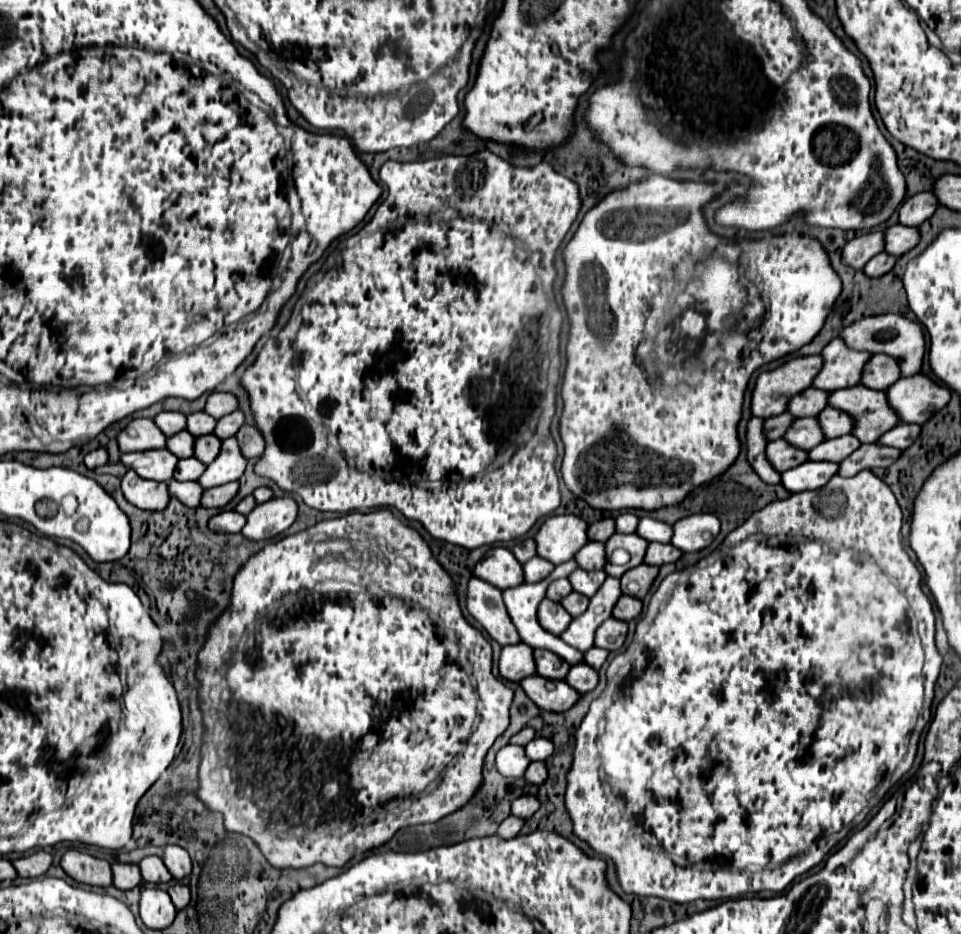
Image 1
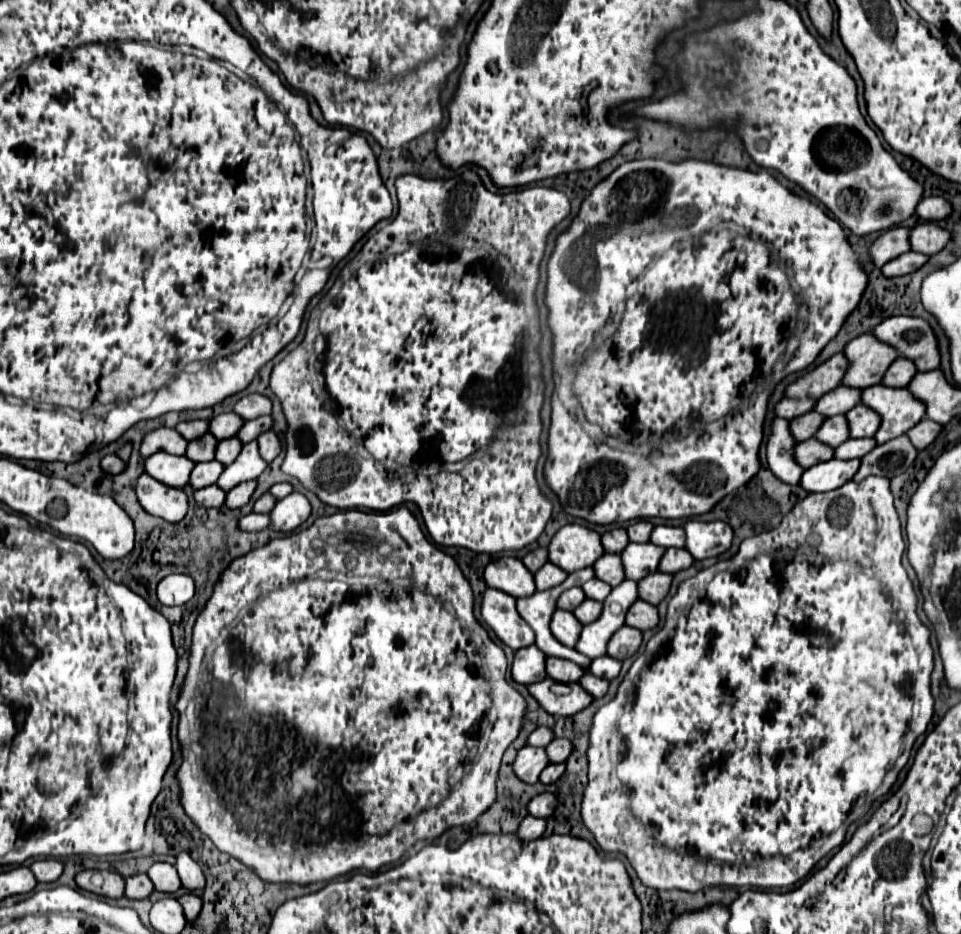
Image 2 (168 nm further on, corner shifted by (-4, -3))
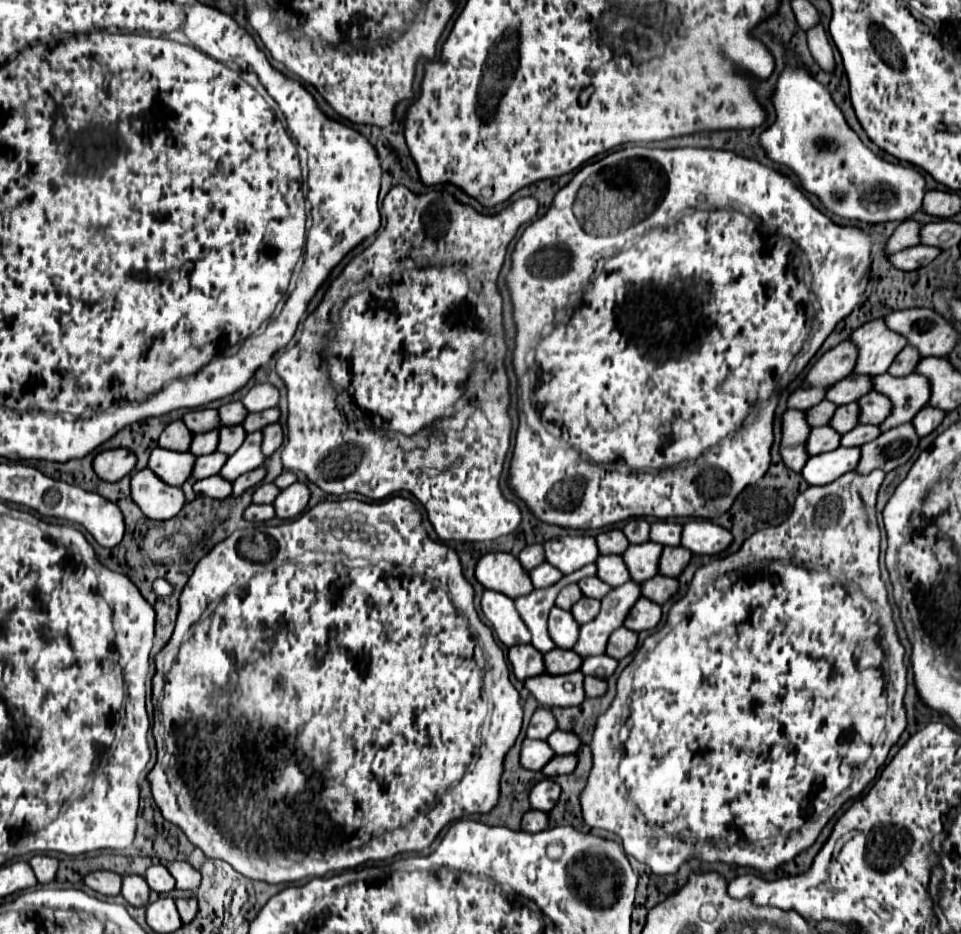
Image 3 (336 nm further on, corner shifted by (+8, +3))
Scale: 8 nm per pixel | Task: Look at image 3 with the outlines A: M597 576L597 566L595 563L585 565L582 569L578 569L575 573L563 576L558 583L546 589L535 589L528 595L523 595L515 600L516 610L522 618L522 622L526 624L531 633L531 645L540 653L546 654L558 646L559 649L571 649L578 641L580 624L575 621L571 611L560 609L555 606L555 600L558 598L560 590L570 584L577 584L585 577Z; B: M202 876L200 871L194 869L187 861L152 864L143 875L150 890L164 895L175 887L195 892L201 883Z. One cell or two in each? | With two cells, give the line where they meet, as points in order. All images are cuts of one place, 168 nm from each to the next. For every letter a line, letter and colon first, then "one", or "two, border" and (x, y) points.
A: two, border (555, 606), (549, 612), (546, 622), (548, 634), (555, 645)
B: two, border (166, 863), (167, 870), (175, 881), (175, 886)

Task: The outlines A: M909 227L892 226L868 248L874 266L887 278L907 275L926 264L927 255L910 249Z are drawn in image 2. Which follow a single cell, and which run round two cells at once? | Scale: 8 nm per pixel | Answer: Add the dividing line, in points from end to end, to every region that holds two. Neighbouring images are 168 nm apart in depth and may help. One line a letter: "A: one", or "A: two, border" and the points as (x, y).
A: two, border (910, 250), (888, 260), (881, 268)

